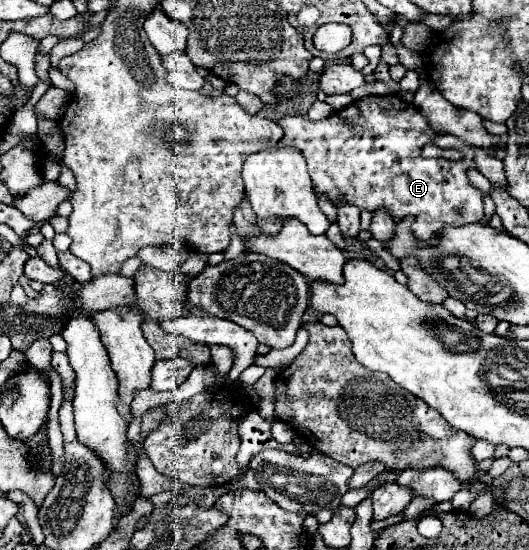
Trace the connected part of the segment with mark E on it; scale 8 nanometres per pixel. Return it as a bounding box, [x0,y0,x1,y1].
[278,94,484,244]

